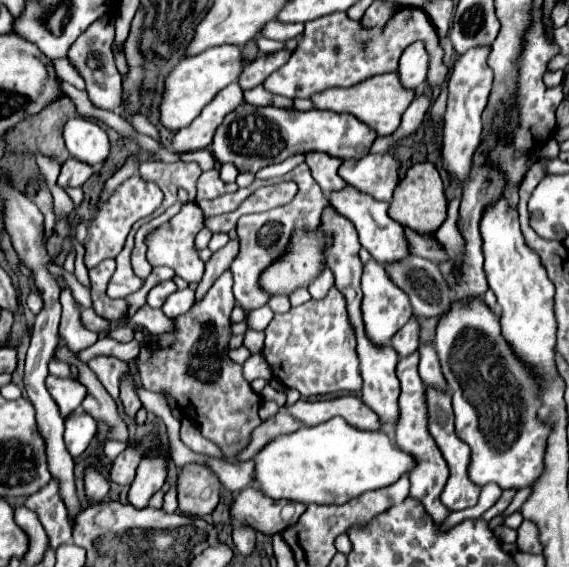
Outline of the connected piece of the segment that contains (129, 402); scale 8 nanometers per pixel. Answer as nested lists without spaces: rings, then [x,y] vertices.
[[[126,376],[124,384],[122,384],[122,390],[120,390],[120,400],[124,404],[126,416],[136,418],[136,412],[142,408],[142,404],[140,404],[136,392],[134,392],[134,380],[132,380],[132,376]]]

